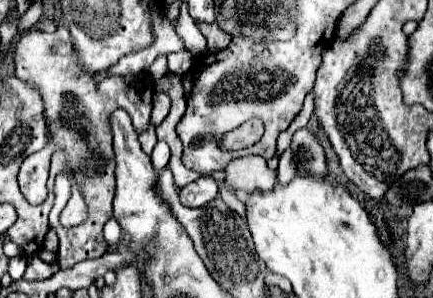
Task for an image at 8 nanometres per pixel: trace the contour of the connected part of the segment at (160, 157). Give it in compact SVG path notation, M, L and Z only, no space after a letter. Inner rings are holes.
M157 142L157 146L151 152L151 160L153 160L153 166L155 166L157 172L161 172L168 165L170 156L171 151L169 146L165 142Z

